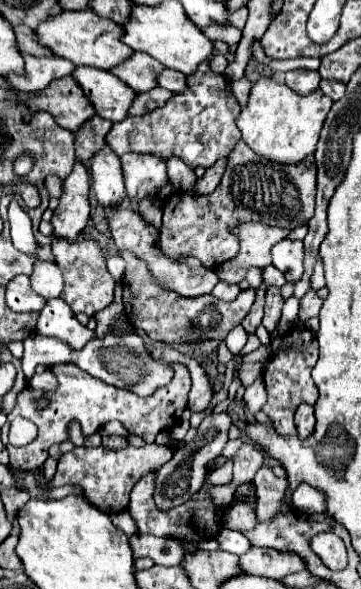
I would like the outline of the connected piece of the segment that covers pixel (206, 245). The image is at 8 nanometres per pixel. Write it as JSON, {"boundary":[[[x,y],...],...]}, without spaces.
{"boundary":[[[238,142],[228,156],[228,166],[220,186],[212,194],[174,192],[162,204],[162,252],[170,258],[198,258],[206,268],[218,268],[240,250],[234,226],[262,222],[294,230],[306,224],[314,214],[316,166],[314,156],[296,166],[278,164],[252,152],[246,142]]]}

